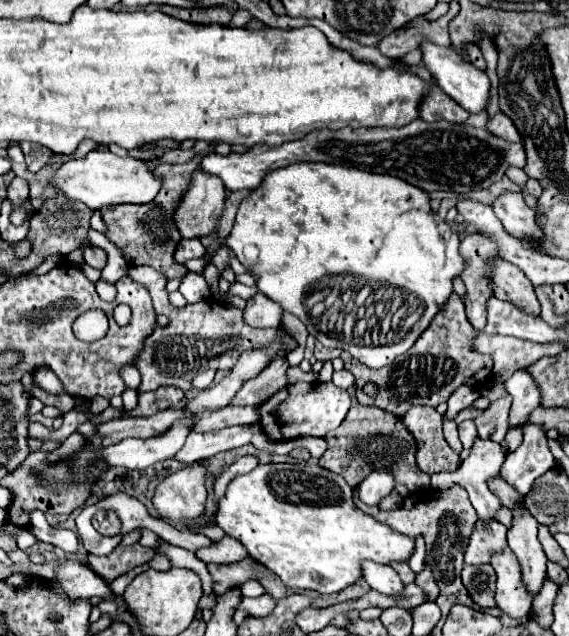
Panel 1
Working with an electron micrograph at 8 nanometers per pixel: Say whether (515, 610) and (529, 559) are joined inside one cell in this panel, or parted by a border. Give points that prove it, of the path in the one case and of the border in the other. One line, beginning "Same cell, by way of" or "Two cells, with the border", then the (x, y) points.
Two cells, with the border (508, 547), (518, 558), (523, 584), (530, 592), (533, 600)

